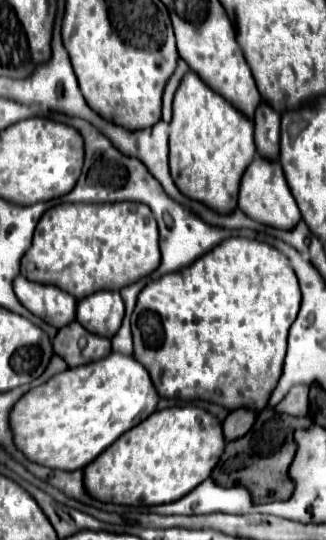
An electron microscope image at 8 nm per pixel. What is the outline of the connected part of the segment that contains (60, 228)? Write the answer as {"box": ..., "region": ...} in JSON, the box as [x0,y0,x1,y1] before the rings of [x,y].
{"box":[20,203,158,301],"region":[[[60,203],[38,221],[20,275],[34,283],[56,285],[80,301],[96,291],[120,291],[148,277],[158,265],[158,227],[144,203]]]}

